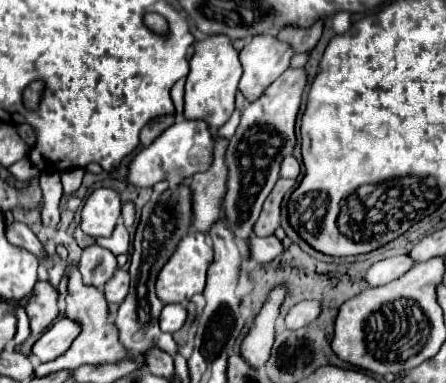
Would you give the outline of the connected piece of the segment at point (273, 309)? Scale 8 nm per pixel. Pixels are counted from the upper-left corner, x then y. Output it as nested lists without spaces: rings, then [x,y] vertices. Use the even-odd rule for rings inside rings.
[[[277,285],[269,291],[259,315],[253,319],[253,327],[241,341],[241,357],[253,367],[265,367],[271,357],[271,347],[275,341],[275,321],[279,317],[279,307],[287,295],[285,285]]]

